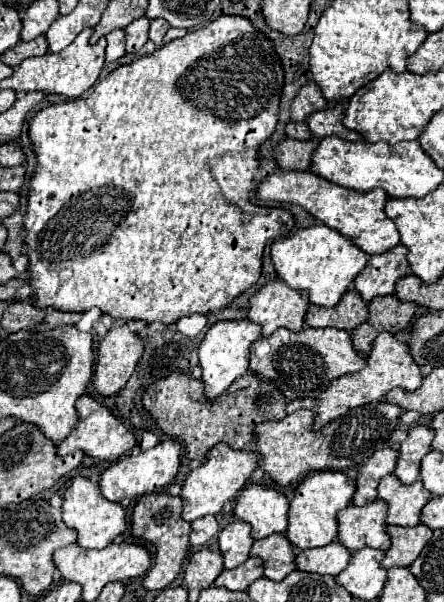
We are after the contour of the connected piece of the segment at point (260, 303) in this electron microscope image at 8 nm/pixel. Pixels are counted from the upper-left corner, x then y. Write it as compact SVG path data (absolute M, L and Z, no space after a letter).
M272 280L250 298L248 320L262 326L262 336L270 336L278 328L300 332L310 300L304 290L294 290L282 280Z

